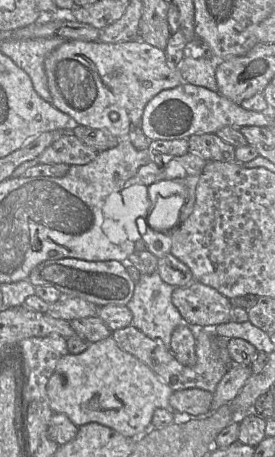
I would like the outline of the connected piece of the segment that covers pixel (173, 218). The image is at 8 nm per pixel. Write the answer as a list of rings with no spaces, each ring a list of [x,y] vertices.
[[[163,187],[153,189],[154,205],[146,218],[146,223],[156,231],[169,231],[178,225],[185,199],[177,194],[161,197],[162,193]]]

